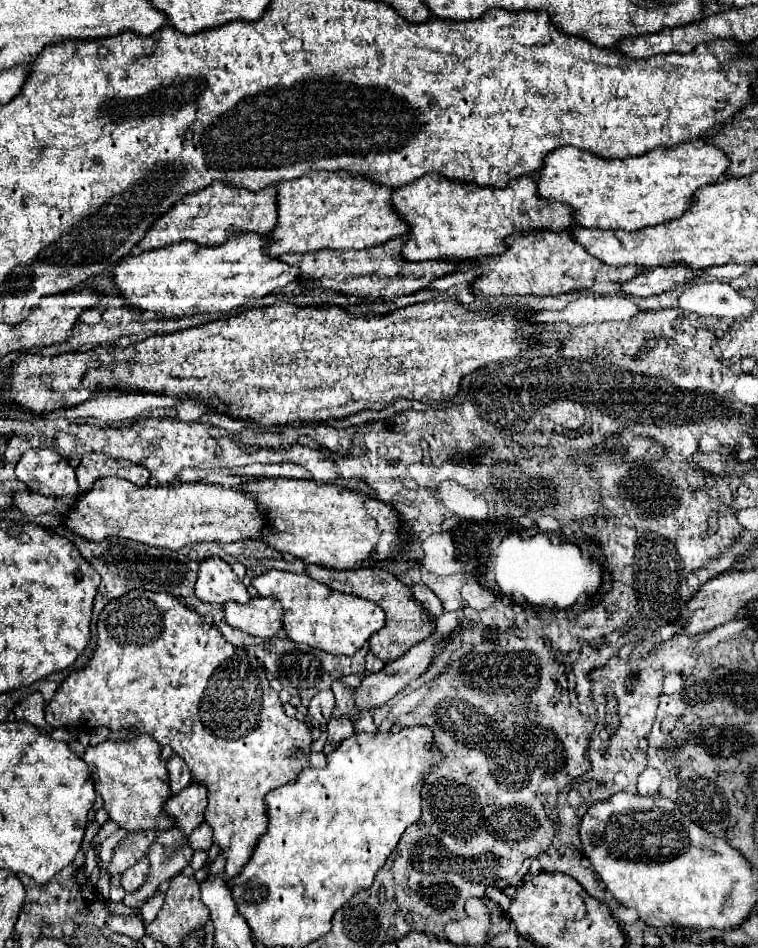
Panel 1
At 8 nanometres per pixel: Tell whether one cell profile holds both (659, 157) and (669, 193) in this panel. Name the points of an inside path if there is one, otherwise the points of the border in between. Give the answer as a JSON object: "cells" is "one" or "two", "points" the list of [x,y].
{"cells":"one","points":[[663,181],[678,187],[672,198]]}

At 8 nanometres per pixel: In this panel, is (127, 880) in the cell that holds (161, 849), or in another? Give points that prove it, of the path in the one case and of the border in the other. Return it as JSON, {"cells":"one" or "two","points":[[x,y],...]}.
{"cells":"two","points":[[127,893],[135,892],[138,888],[141,888],[144,885],[144,882],[146,881],[149,872],[150,859],[147,855]]}

